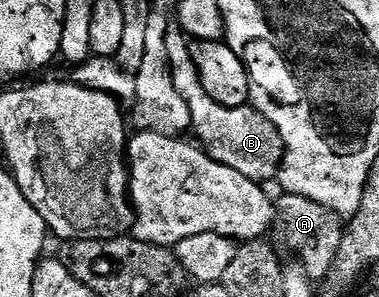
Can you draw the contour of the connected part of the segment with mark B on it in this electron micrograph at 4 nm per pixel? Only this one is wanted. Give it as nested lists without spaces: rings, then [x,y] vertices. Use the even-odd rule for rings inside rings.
[[[172,25],[166,34],[168,41],[168,61],[172,65],[172,81],[176,81],[176,91],[184,101],[188,101],[188,109],[192,109],[190,126],[193,134],[198,134],[197,142],[206,154],[211,155],[220,165],[228,165],[228,169],[236,169],[236,173],[244,173],[253,183],[269,184],[277,180],[282,169],[282,156],[286,154],[286,146],[282,144],[280,133],[264,113],[260,113],[253,105],[245,107],[225,107],[220,101],[212,101],[208,93],[204,93],[204,85],[200,85],[200,77],[196,65],[192,61],[191,40],[182,28]]]

